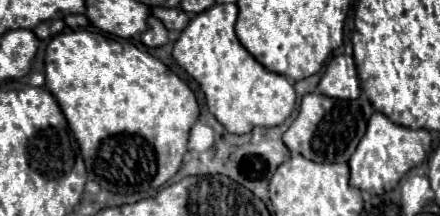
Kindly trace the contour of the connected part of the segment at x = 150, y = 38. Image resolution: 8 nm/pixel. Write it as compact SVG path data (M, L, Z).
M150 17L148 19L148 31L142 35L142 43L146 47L162 47L162 45L166 45L168 43L166 27L158 19Z

